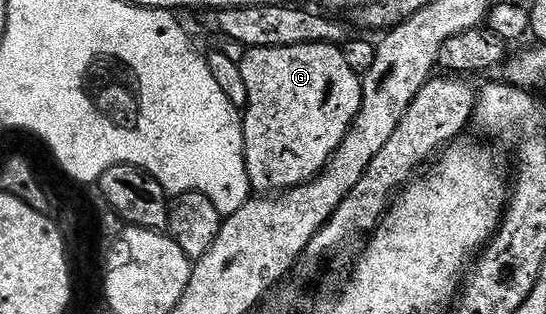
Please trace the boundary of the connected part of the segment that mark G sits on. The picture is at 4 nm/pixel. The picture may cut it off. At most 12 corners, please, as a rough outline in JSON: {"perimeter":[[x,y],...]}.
{"perimeter":[[338,45],[253,46],[246,170],[257,190],[320,174],[361,108]]}

